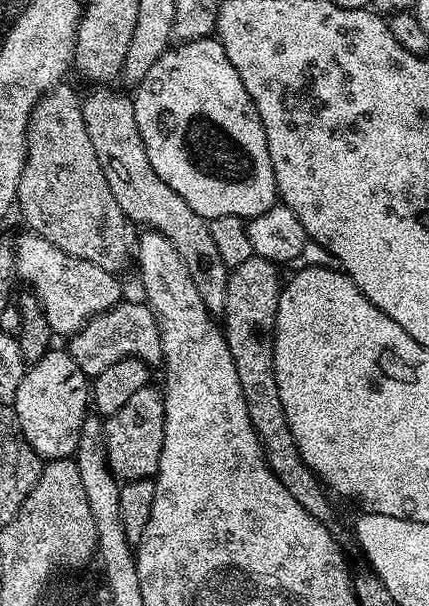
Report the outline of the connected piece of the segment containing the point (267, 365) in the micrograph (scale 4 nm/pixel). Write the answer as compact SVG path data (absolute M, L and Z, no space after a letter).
M254 256L245 260L245 264L234 267L227 276L227 295L221 325L227 336L233 364L237 368L237 380L241 380L241 392L247 401L249 418L253 420L255 431L259 433L271 470L311 515L323 520L328 517L328 495L321 489L320 479L299 455L293 432L289 432L289 424L285 420L285 408L281 408L281 396L277 392L273 348L281 289L279 270L280 267L276 263Z

